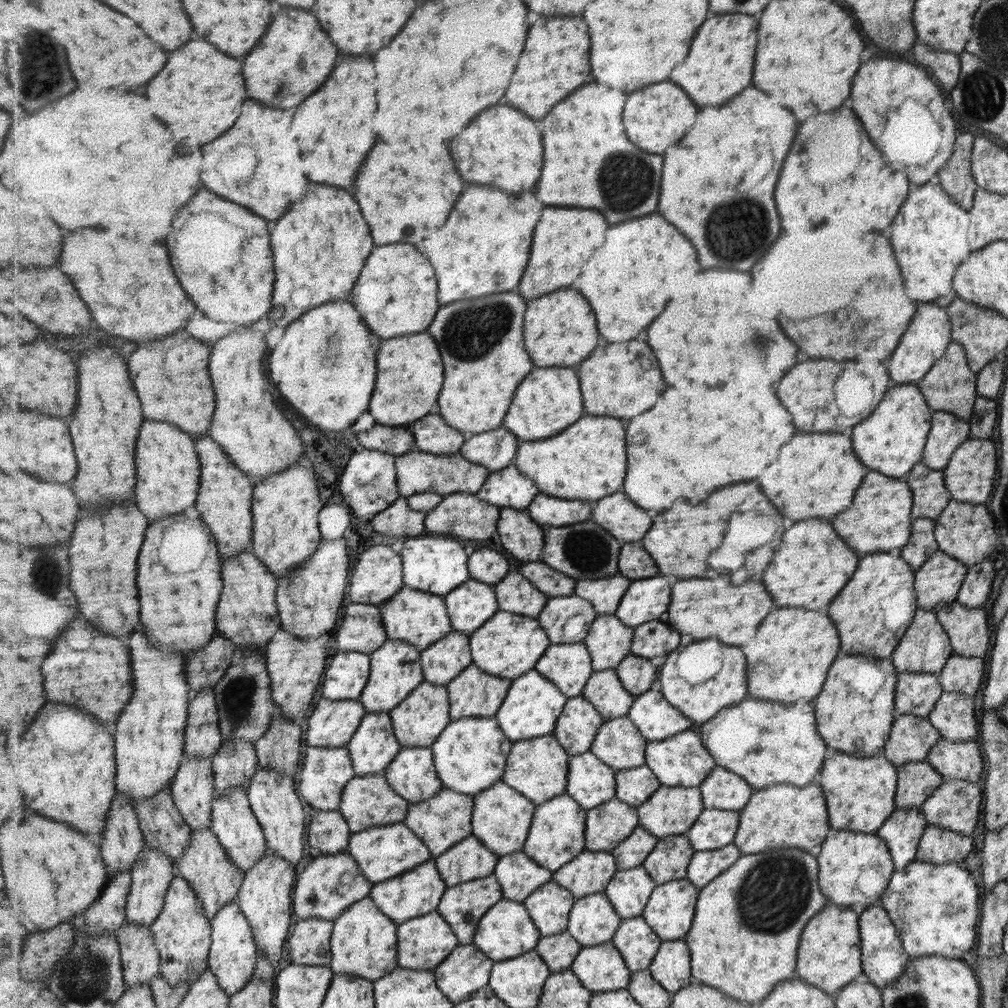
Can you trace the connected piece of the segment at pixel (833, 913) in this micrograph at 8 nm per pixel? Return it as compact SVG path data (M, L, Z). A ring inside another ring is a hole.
M830 904L831 906L825 905L821 912L816 912L817 916L809 920L809 928L805 928L805 936L801 936L796 976L823 992L836 994L861 974L860 934L857 934L855 911L845 906Z

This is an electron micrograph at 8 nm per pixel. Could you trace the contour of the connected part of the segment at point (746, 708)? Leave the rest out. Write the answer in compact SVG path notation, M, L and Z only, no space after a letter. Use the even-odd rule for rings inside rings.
M742 700L741 704L737 706L729 705L725 707L719 714L715 715L707 724L703 724L701 727L701 740L705 740L705 748L709 748L709 752L713 752L713 759L717 760L717 764L723 768L729 769L731 772L737 773L739 776L744 777L745 780L751 784L755 790L763 789L765 787L776 784L790 784L798 787L803 787L805 784L809 784L815 776L815 772L821 768L821 762L823 762L823 754L825 754L825 742L817 734L815 730L815 717L813 714L813 708L809 706L809 702L803 702L799 700L797 704L779 704L779 702L763 702L763 700Z

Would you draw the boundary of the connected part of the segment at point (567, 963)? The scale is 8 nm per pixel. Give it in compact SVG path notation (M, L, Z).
M567 930L557 935L542 936L536 951L544 957L548 967L555 973L570 969L583 947Z

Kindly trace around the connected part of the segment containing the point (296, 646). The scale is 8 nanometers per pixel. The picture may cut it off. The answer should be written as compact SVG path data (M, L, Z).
M281 628L273 641L267 646L267 664L271 681L273 681L273 700L279 706L279 712L288 718L301 718L311 708L317 686L327 668L327 642L331 634L319 636L319 639L299 639Z

